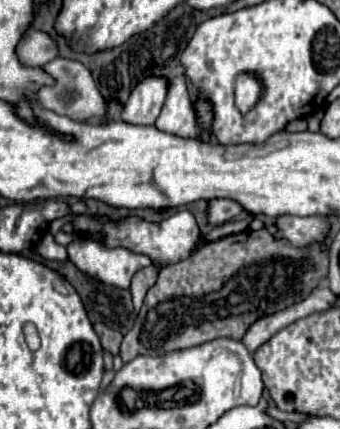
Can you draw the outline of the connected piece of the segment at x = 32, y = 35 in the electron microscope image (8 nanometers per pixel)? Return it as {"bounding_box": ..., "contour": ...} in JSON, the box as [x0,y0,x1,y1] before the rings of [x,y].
{"bounding_box":[18,30,58,66],"contour":[[[30,30],[18,46],[18,58],[26,66],[42,66],[58,58],[58,44],[42,30]]]}

